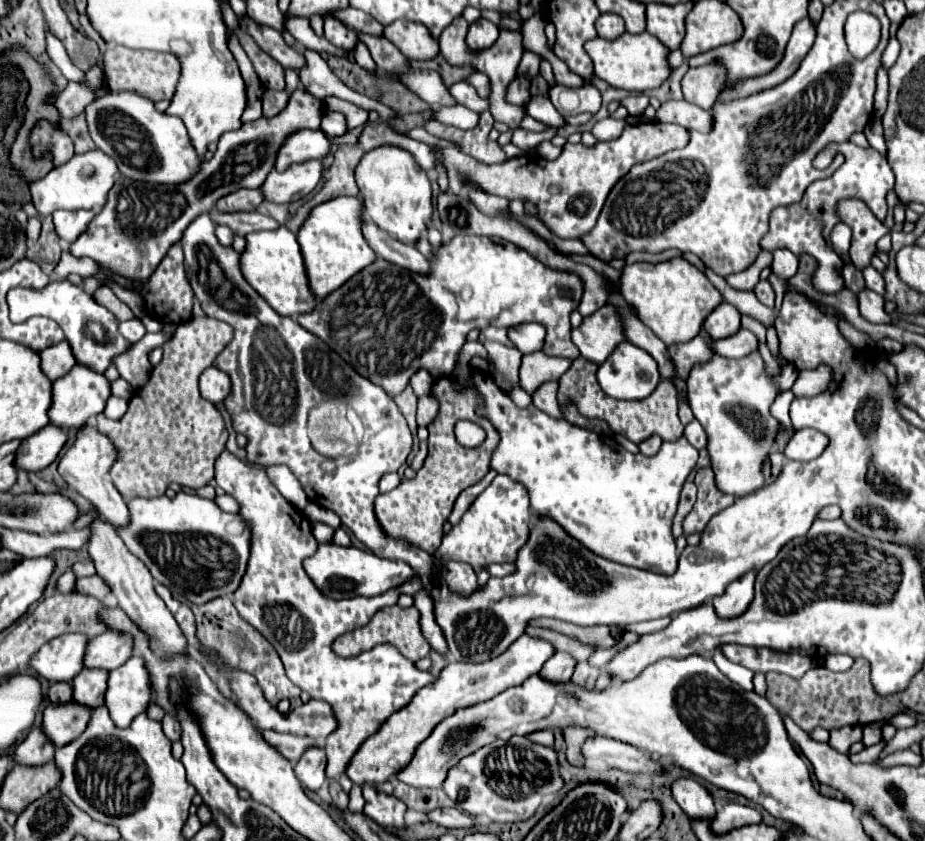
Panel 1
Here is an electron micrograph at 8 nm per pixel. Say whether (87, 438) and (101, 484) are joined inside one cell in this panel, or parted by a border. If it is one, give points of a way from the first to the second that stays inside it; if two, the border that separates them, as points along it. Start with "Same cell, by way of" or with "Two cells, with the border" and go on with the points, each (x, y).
Same cell, by way of (98, 481)

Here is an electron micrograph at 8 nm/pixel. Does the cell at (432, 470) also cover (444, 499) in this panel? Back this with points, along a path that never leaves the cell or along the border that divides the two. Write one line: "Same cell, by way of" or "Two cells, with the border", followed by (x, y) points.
Same cell, by way of (443, 481)

